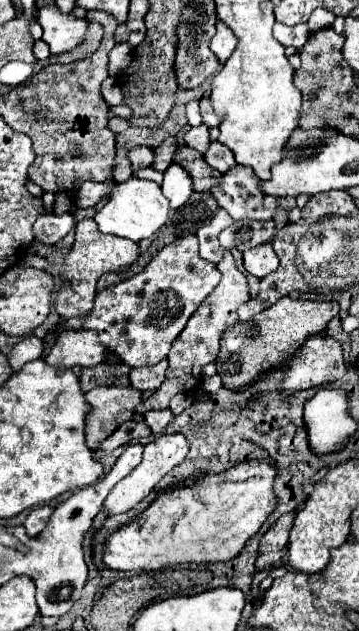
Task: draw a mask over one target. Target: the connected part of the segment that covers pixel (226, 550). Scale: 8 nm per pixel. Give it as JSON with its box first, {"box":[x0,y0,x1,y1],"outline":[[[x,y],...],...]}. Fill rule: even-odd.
{"box":[105,462,275,572],"outline":[[[241,462],[193,486],[159,494],[139,518],[107,538],[105,566],[113,570],[151,572],[175,564],[211,564],[235,558],[275,508],[275,474],[273,464]]]}

